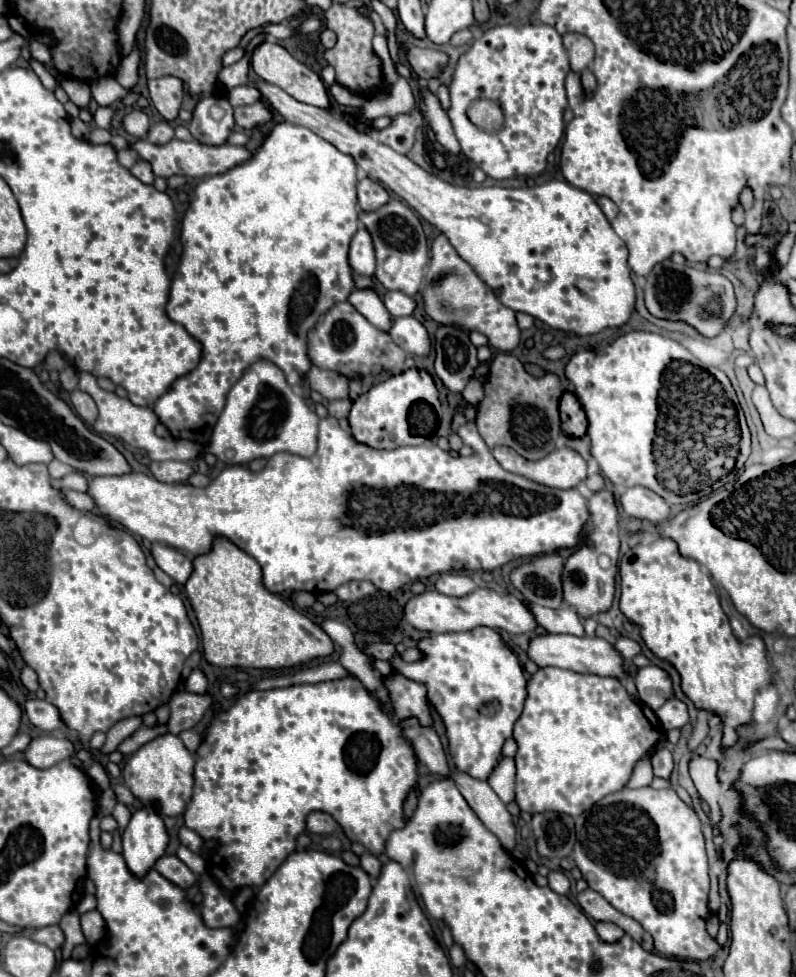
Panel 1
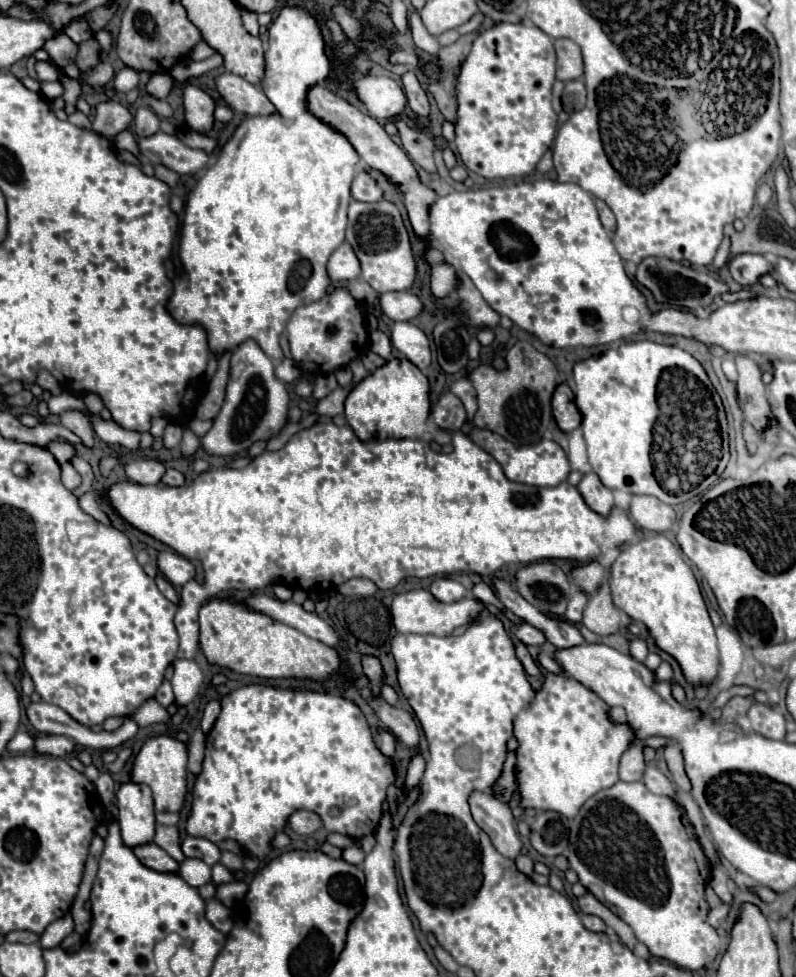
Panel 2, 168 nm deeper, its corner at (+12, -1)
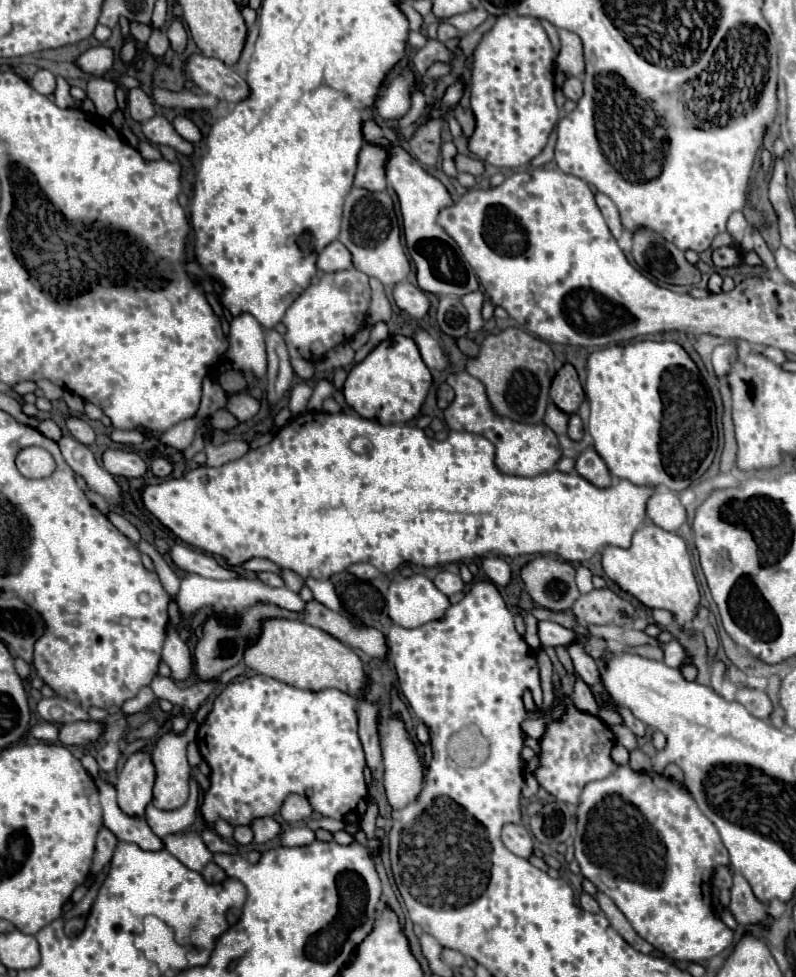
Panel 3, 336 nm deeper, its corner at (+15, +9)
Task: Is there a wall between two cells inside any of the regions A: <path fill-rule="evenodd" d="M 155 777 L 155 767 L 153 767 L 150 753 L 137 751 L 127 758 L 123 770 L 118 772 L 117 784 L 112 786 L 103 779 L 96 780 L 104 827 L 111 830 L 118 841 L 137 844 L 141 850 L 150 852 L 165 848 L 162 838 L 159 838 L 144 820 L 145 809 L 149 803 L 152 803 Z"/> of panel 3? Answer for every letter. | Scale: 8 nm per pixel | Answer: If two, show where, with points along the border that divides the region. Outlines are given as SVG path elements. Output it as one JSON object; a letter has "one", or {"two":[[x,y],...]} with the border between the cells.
{"A":{"two":[[114,786],[118,807],[126,815],[143,818]]}}

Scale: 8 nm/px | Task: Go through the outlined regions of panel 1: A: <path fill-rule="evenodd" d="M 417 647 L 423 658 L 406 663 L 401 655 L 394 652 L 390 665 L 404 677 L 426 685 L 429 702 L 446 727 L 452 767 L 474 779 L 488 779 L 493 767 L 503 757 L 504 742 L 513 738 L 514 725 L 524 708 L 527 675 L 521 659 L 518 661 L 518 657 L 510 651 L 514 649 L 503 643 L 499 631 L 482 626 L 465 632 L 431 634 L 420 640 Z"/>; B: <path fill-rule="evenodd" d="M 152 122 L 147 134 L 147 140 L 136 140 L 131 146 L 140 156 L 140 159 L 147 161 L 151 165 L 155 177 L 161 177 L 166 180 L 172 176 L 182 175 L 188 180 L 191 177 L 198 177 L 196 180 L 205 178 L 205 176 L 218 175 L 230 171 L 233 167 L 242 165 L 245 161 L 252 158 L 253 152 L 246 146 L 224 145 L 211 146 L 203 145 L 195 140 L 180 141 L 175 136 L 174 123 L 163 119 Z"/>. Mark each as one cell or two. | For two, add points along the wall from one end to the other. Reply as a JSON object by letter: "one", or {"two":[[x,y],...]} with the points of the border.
{"A":"one","B":{"two":[[174,138],[161,145],[149,142],[147,139]]}}

